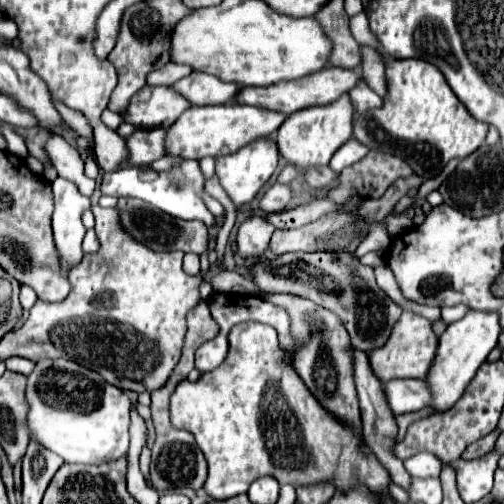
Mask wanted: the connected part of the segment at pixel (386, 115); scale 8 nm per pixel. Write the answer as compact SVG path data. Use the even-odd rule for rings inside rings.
M393 60L387 64L387 100L381 110L355 122L355 138L371 150L385 150L403 158L423 180L435 178L449 160L467 158L487 136L489 126L475 120L453 94L437 66L425 60Z

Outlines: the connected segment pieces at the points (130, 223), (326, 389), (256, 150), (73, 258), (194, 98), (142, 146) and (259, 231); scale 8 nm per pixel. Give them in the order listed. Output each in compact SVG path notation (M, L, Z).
M119 198L117 202L117 210L119 210L119 224L121 228L133 236L133 240L137 240L139 244L155 250L155 252L173 252L173 250L181 250L181 252L193 252L193 254L203 254L207 250L207 226L201 220L177 220L171 218L169 214L155 210L153 206L149 206L143 200L137 198Z
M261 294L265 300L277 302L293 314L293 334L297 338L305 338L309 346L297 354L297 362L293 362L293 368L297 370L299 378L305 382L309 392L317 398L317 402L341 424L345 424L357 438L363 438L361 432L361 420L359 420L359 404L357 404L357 392L353 386L353 366L349 366L349 334L341 326L341 320L327 312L321 306L315 306L311 300L303 300L297 296L287 294Z
M267 136L253 140L251 144L243 146L243 148L237 150L235 154L217 156L217 158L215 158L219 182L221 182L223 190L231 196L231 200L233 200L235 206L241 206L241 204L249 202L249 200L259 192L259 188L271 178L271 174L277 170L277 164L279 164L277 146L273 146L273 140L267 138Z
M57 178L53 184L55 212L53 212L53 234L55 244L61 254L63 270L71 270L83 258L81 242L85 236L85 226L81 216L91 208L89 198L79 194L77 186L65 178Z
M191 72L181 82L175 82L175 88L185 96L193 106L213 104L213 102L231 102L239 86L233 82L223 82L207 72Z
M145 128L137 130L129 142L129 164L133 166L149 166L151 162L167 156L167 146L165 146L165 128Z
M249 218L241 224L237 234L237 254L243 260L257 260L267 250L273 234L273 226L265 218Z

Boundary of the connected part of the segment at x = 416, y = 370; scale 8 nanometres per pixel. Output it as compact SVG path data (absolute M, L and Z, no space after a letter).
M405 310L397 326L393 328L389 342L381 350L375 350L373 354L369 354L369 362L377 378L381 378L383 382L389 382L395 378L425 378L437 354L437 346L439 346L439 336L433 332L431 322L415 312Z

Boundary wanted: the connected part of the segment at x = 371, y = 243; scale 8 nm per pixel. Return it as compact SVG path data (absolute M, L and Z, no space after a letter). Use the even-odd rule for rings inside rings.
M375 224L375 226L373 226L373 232L369 232L367 238L365 238L365 240L359 244L359 248L355 250L355 256L361 258L361 256L365 256L367 252L387 250L389 244L391 244L391 238L385 234L385 230L383 230L379 224Z

